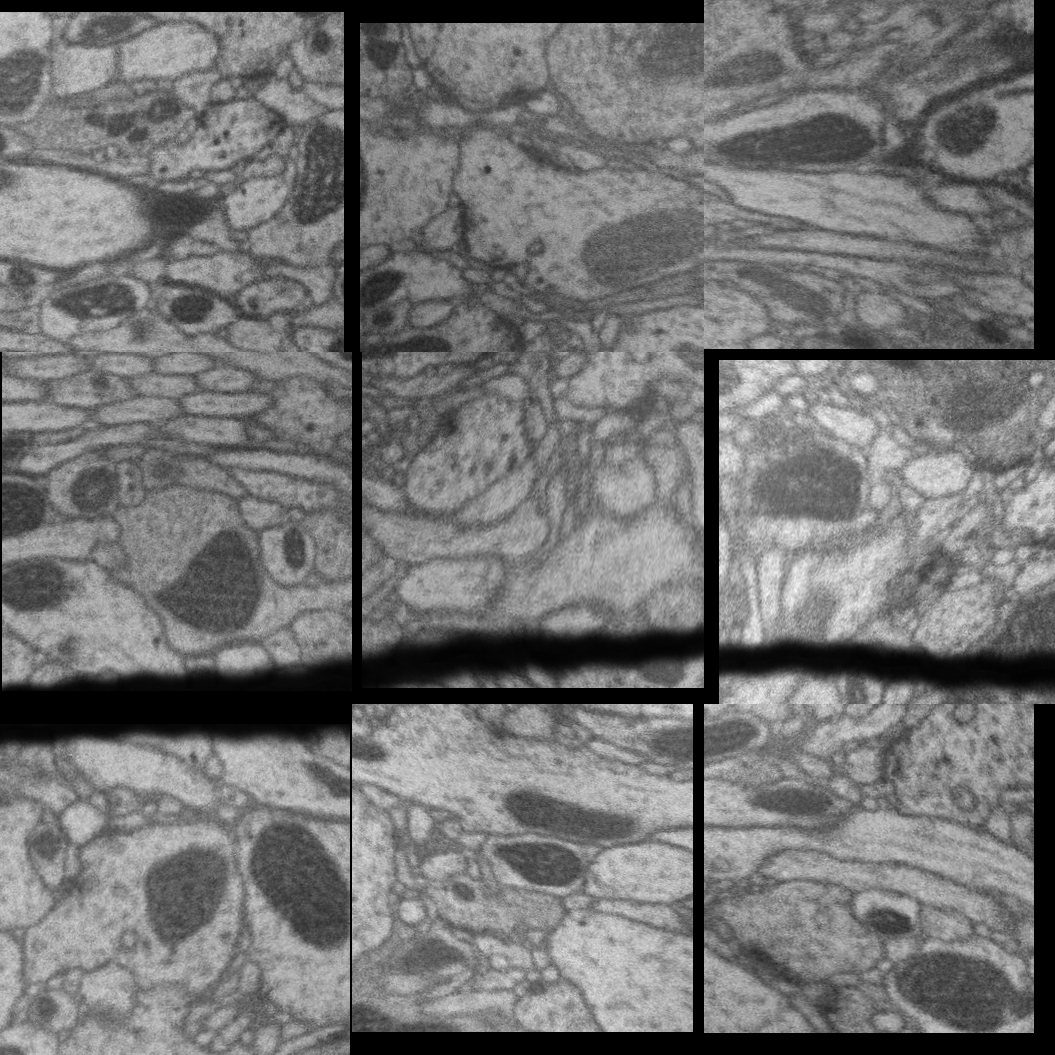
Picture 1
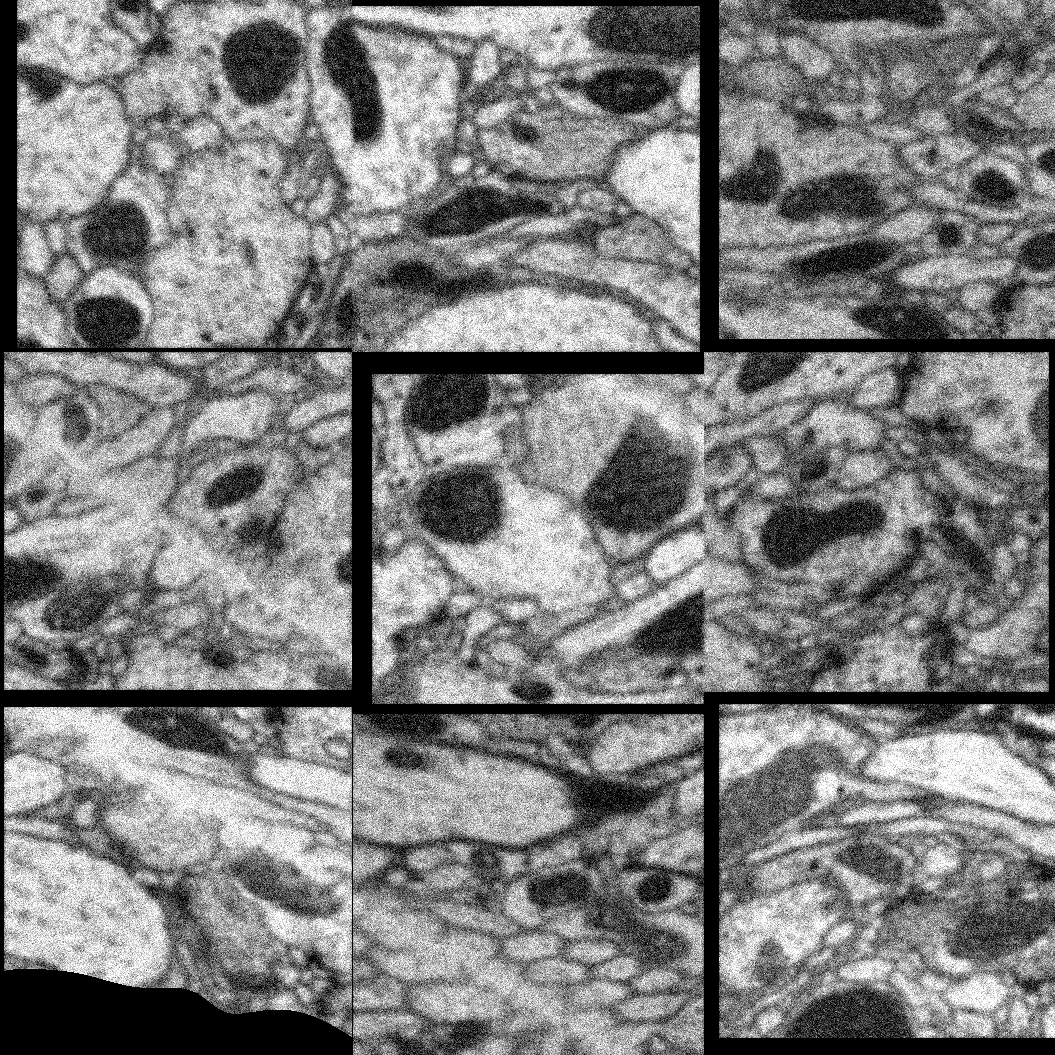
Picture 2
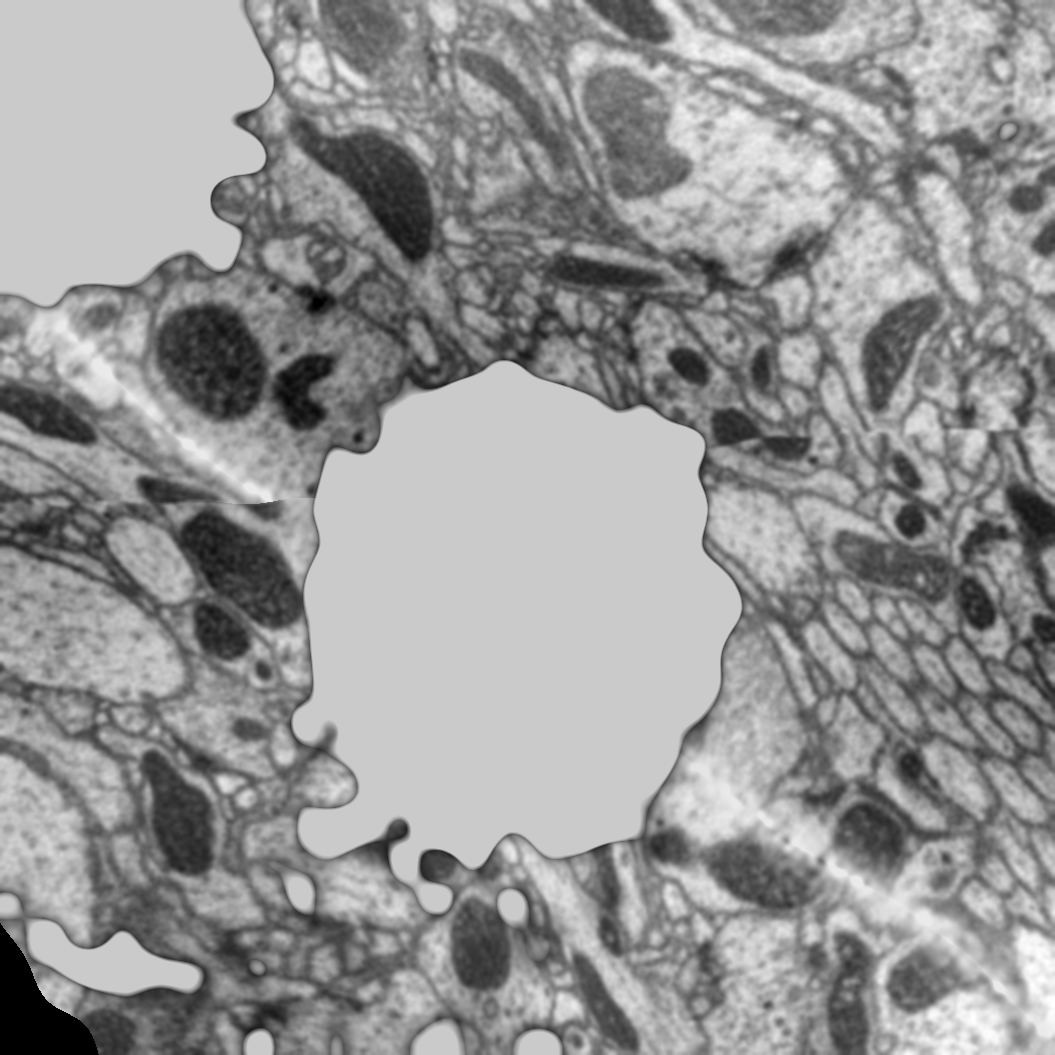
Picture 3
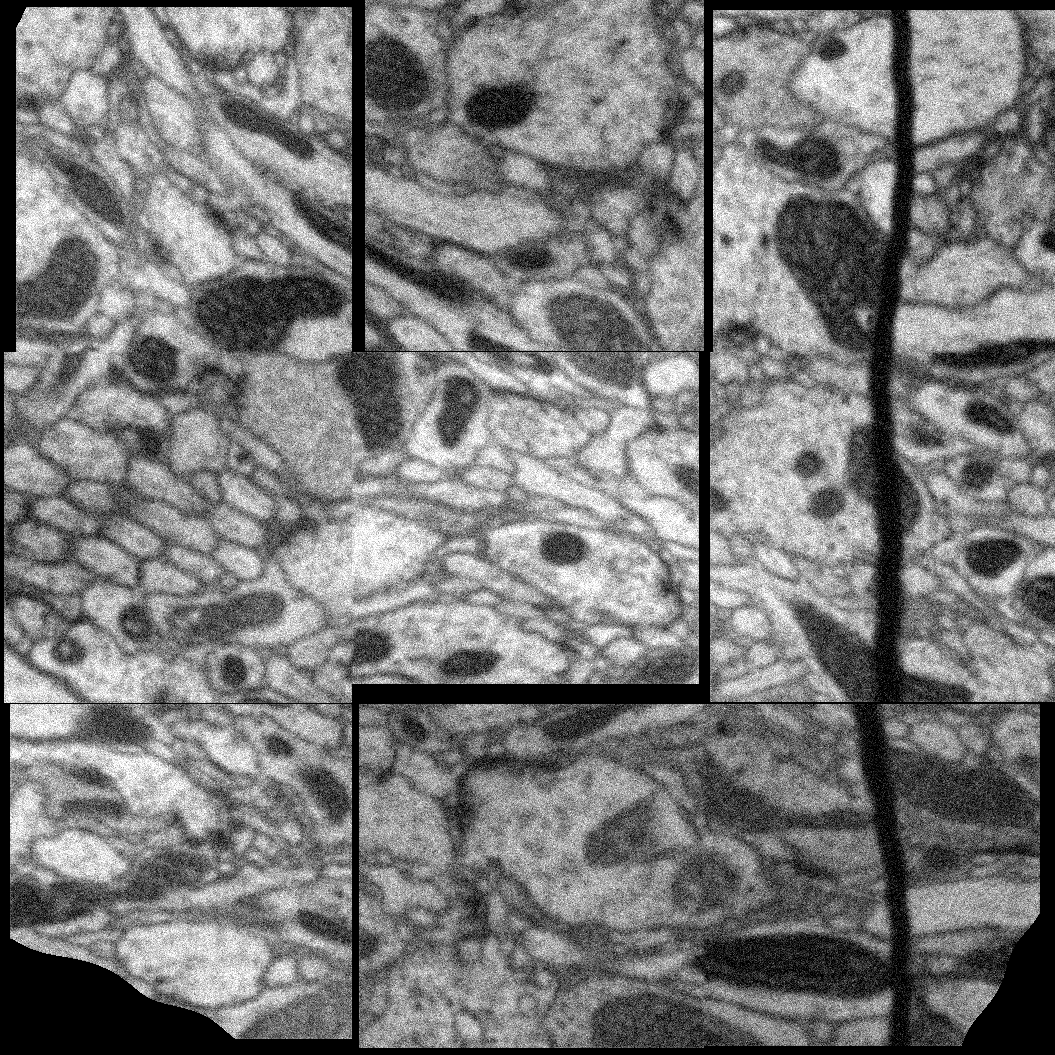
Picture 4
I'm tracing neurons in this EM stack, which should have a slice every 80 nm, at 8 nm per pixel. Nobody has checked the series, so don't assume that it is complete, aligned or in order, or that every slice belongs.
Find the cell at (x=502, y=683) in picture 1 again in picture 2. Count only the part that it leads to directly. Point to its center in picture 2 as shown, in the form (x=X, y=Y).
(x=246, y=617)

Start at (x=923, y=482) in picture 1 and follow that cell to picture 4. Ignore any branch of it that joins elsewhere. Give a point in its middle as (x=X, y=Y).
(x=938, y=739)

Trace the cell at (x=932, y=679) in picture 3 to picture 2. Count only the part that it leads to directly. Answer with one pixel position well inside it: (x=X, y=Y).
(x=558, y=969)

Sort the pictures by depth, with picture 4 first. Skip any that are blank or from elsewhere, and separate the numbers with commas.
4, 3, 2, 1

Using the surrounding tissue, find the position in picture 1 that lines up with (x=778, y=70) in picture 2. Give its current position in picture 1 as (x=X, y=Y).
(x=685, y=596)

